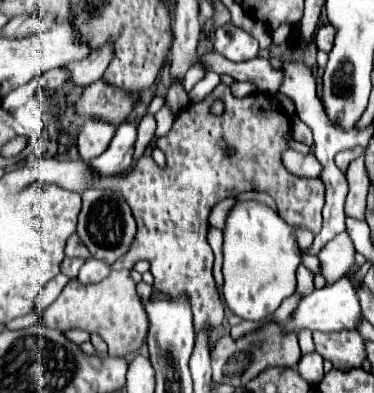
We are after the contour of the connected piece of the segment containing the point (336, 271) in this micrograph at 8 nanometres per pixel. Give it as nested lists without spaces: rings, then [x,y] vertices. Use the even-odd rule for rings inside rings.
[[[346,232],[338,234],[320,250],[318,260],[322,264],[322,276],[326,278],[326,284],[336,282],[350,272],[350,268],[354,266],[354,252],[356,250]]]

